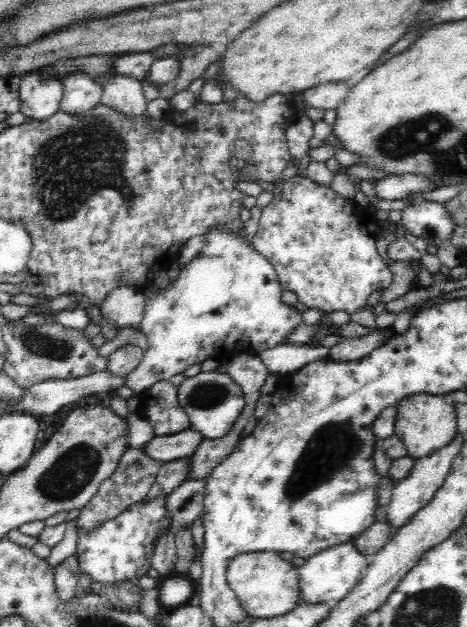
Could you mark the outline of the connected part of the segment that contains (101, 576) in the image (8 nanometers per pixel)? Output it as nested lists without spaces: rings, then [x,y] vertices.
[[[157,497],[151,503],[137,503],[137,505],[120,513],[105,525],[89,531],[79,533],[76,556],[79,567],[87,573],[95,583],[117,583],[128,581],[131,577],[138,579],[147,575],[151,565],[149,559],[153,555],[153,545],[160,532],[170,530],[170,520],[166,511],[167,502],[164,497]]]

